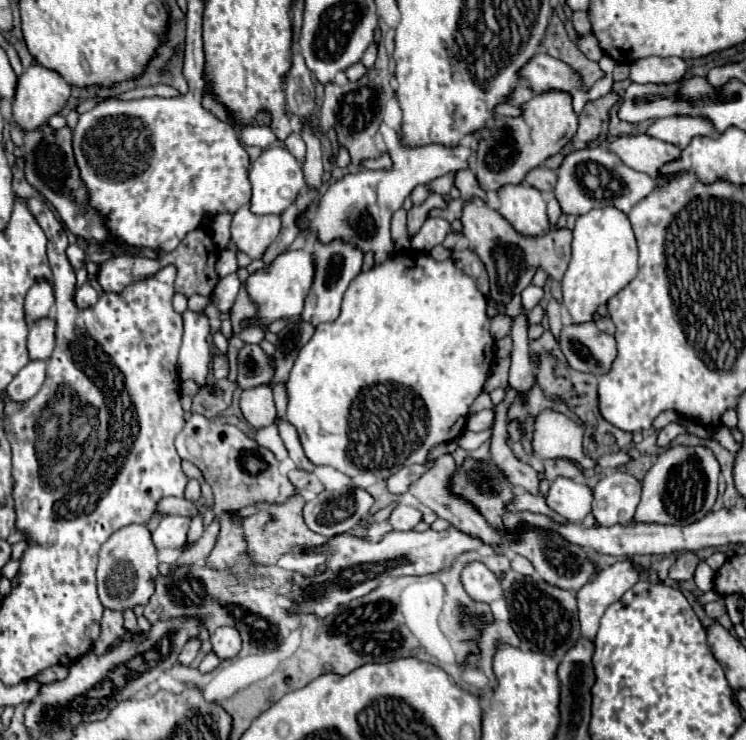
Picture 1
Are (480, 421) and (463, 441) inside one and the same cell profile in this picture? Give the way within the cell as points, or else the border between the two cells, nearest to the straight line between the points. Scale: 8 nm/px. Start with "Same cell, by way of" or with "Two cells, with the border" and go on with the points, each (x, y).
Two cells, with the border (466, 428), (472, 432), (483, 432), (493, 425)

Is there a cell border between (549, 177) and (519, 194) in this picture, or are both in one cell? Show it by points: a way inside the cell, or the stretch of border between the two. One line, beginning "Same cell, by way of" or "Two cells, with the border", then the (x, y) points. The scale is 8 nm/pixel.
Two cells, with the border (523, 182), (524, 184), (530, 185), (532, 188), (538, 189), (540, 192), (542, 192), (542, 194), (546, 195)

